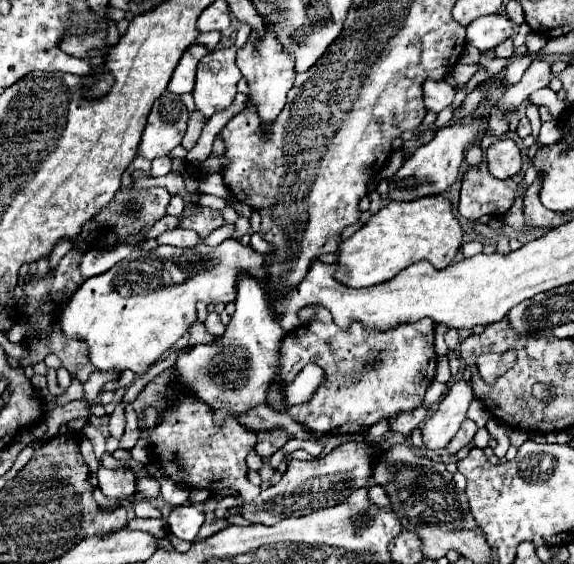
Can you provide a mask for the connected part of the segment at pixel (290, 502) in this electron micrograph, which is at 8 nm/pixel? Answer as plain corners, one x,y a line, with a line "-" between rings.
349,441
349,443
343,443
337,449
333,449
323,459
313,459
313,461
293,459
287,463
287,471
281,475
281,479
275,485
263,489
261,495
257,497
257,501
243,503
241,515
245,519
249,519
251,523
275,525
281,519
287,519
291,515
301,517
301,515
313,513
323,507
333,507
333,505
345,501
351,491
367,485
375,453
377,453
377,445
373,445
373,443

